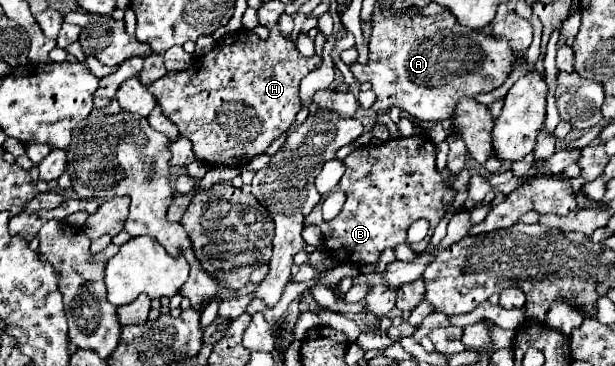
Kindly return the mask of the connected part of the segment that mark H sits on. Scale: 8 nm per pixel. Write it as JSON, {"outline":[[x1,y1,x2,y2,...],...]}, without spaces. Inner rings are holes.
{"outline":[[275,25,265,41,253,33,227,35,217,47,213,47,213,51,199,57,193,67,175,73,167,71,167,75,149,85,149,91,163,107,163,113,177,125,179,135,193,143,197,161,203,161,209,167,243,167,257,153,263,153,273,139,277,139,295,121,295,115,301,109,299,83,317,65,321,65,319,55,303,57,297,47,283,37,279,25]]}

